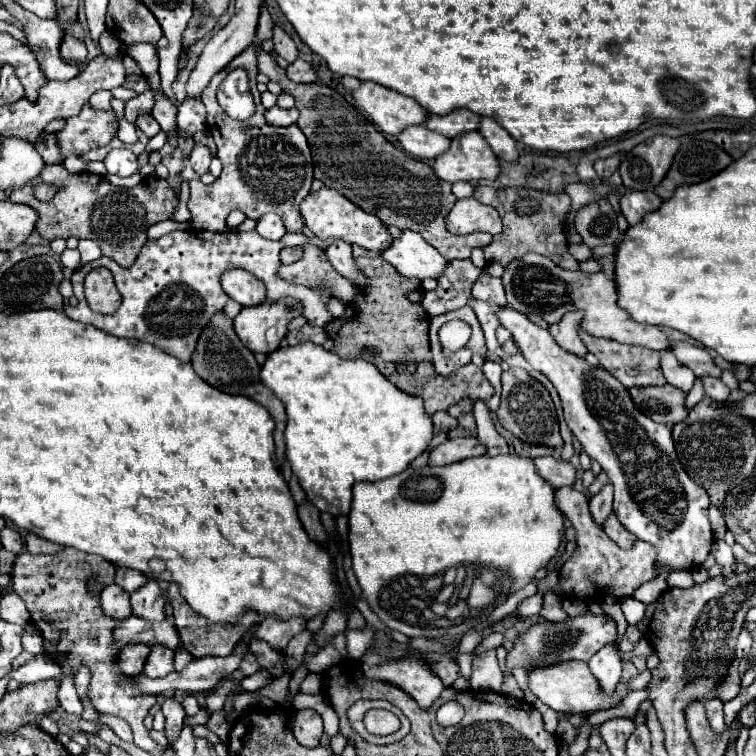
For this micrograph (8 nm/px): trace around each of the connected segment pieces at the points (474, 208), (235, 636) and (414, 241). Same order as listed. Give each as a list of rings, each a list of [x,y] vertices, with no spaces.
[[[475,198],[457,200],[447,216],[447,230],[455,236],[467,236],[471,232],[501,232],[501,218],[495,208],[477,202]]]
[[[171,584],[169,590],[167,590],[167,596],[169,596],[169,602],[173,606],[173,618],[175,618],[175,628],[179,632],[179,638],[181,638],[181,646],[193,656],[193,658],[205,658],[205,656],[229,656],[229,652],[233,652],[235,644],[253,628],[253,624],[257,624],[257,614],[255,612],[249,612],[241,618],[241,624],[239,626],[211,626],[209,620],[205,620],[203,616],[197,616],[183,600],[183,596],[179,594],[179,588],[177,584]]]
[[[405,230],[399,240],[393,240],[393,244],[381,254],[401,276],[417,280],[437,280],[447,266],[447,260],[431,244],[427,244],[417,232],[409,230]]]

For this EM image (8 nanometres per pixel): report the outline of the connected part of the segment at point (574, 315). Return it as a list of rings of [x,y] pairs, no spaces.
[[[567,312],[557,324],[549,326],[549,332],[557,340],[557,344],[561,344],[561,348],[585,358],[587,348],[585,348],[585,344],[579,338],[581,320],[583,320],[581,312]]]

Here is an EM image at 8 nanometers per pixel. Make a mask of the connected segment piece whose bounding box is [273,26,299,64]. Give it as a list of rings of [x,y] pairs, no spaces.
[[[275,26],[275,30],[273,30],[273,44],[275,44],[277,54],[279,54],[281,58],[285,58],[289,64],[297,60],[299,52],[297,52],[295,42],[293,42],[293,40],[285,34],[285,30],[279,28],[279,26]]]

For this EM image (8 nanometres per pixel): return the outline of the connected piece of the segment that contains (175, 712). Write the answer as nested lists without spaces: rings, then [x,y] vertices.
[[[165,698],[161,704],[161,712],[165,714],[165,736],[169,740],[169,746],[173,746],[181,734],[183,728],[183,706],[175,698]]]

